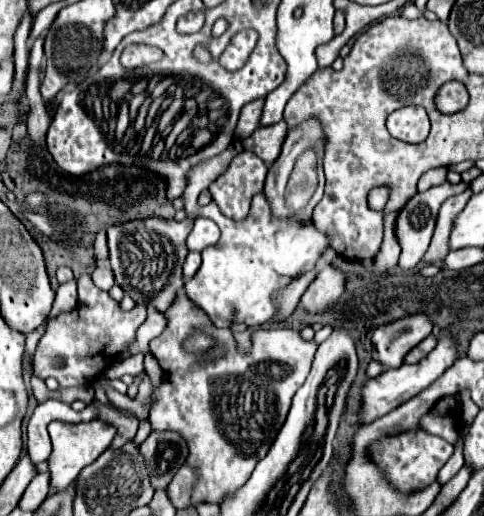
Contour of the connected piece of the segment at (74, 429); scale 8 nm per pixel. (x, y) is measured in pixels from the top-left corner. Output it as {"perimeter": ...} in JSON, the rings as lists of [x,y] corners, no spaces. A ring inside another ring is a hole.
{"perimeter":[[[101,419],[97,421],[89,421],[89,423],[61,423],[61,421],[53,421],[49,425],[49,435],[53,441],[53,453],[49,457],[49,471],[51,471],[51,491],[65,491],[75,477],[79,475],[79,471],[87,465],[91,465],[115,439],[117,429]]]}

